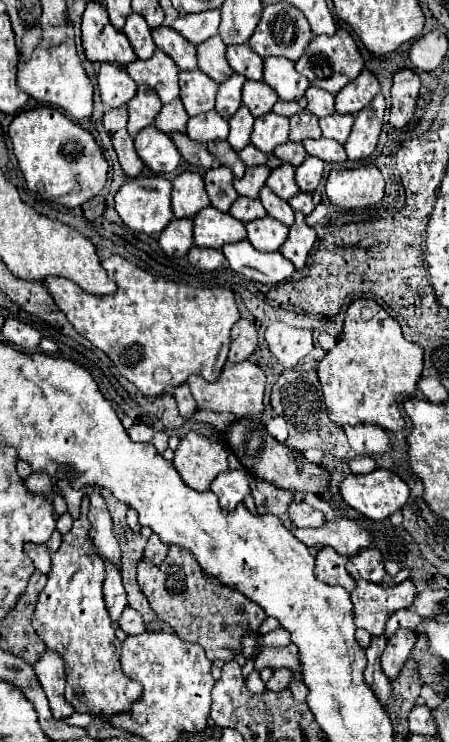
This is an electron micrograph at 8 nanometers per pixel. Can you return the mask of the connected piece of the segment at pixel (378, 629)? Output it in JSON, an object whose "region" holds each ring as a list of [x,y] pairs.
{"region":[[[410,579],[394,585],[394,587],[382,587],[378,583],[370,583],[370,581],[358,581],[356,589],[350,593],[352,595],[352,603],[354,603],[354,623],[358,629],[366,629],[370,635],[382,635],[384,633],[384,625],[388,621],[388,617],[398,611],[398,609],[408,609],[414,601],[416,589],[412,585]]]}

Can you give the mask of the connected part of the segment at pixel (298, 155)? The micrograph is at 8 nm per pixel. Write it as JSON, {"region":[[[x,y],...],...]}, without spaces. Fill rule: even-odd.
{"region":[[[288,141],[288,143],[280,145],[278,149],[274,149],[274,155],[276,155],[280,161],[290,163],[292,167],[298,167],[298,165],[306,159],[308,153],[306,153],[306,149],[304,149],[302,143],[292,143],[292,141]]]}

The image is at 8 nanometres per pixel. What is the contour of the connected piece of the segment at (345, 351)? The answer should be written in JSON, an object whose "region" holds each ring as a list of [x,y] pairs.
{"region":[[[356,299],[348,307],[344,331],[338,337],[338,345],[326,353],[326,357],[318,363],[318,379],[324,393],[324,403],[330,413],[330,421],[338,427],[346,425],[378,425],[386,431],[402,431],[404,419],[398,409],[400,395],[412,395],[418,389],[418,381],[422,377],[424,367],[424,349],[416,343],[404,339],[398,321],[394,321],[376,301],[372,299]]]}

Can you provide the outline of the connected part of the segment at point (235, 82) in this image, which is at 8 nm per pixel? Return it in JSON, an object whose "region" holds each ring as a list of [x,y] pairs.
{"region":[[[234,73],[228,81],[224,81],[220,87],[218,87],[218,95],[216,95],[216,111],[218,115],[222,115],[224,119],[230,119],[236,109],[242,105],[240,101],[240,91],[242,91],[242,85],[244,85],[246,77],[242,77],[240,73]]]}

